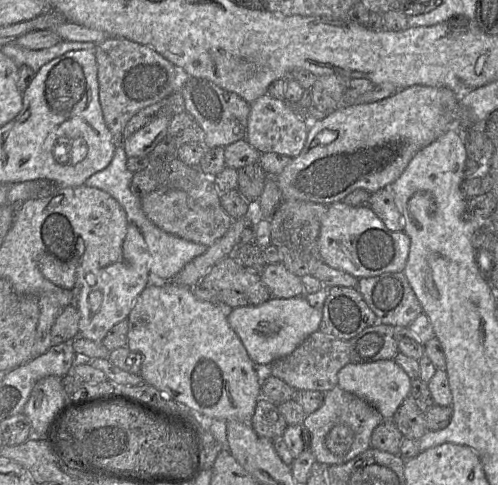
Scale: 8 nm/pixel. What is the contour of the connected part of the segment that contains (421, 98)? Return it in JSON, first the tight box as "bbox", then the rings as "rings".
{"bbox":[274,85,460,205],"rings":[[[414,85],[405,89],[401,89],[394,95],[391,95],[377,102],[354,104],[337,108],[326,117],[313,123],[313,125],[308,130],[307,139],[301,153],[298,156],[292,158],[291,162],[283,169],[281,173],[279,173],[277,176],[274,176],[281,193],[281,199],[283,201],[305,201],[330,205],[335,202],[342,201],[346,195],[357,189],[363,189],[369,193],[373,193],[382,188],[390,186],[390,184],[399,178],[411,159],[419,150],[435,141],[447,129],[450,129],[448,128],[448,112],[453,111],[454,114],[458,113],[459,94],[460,93],[456,93],[446,87]]]}

